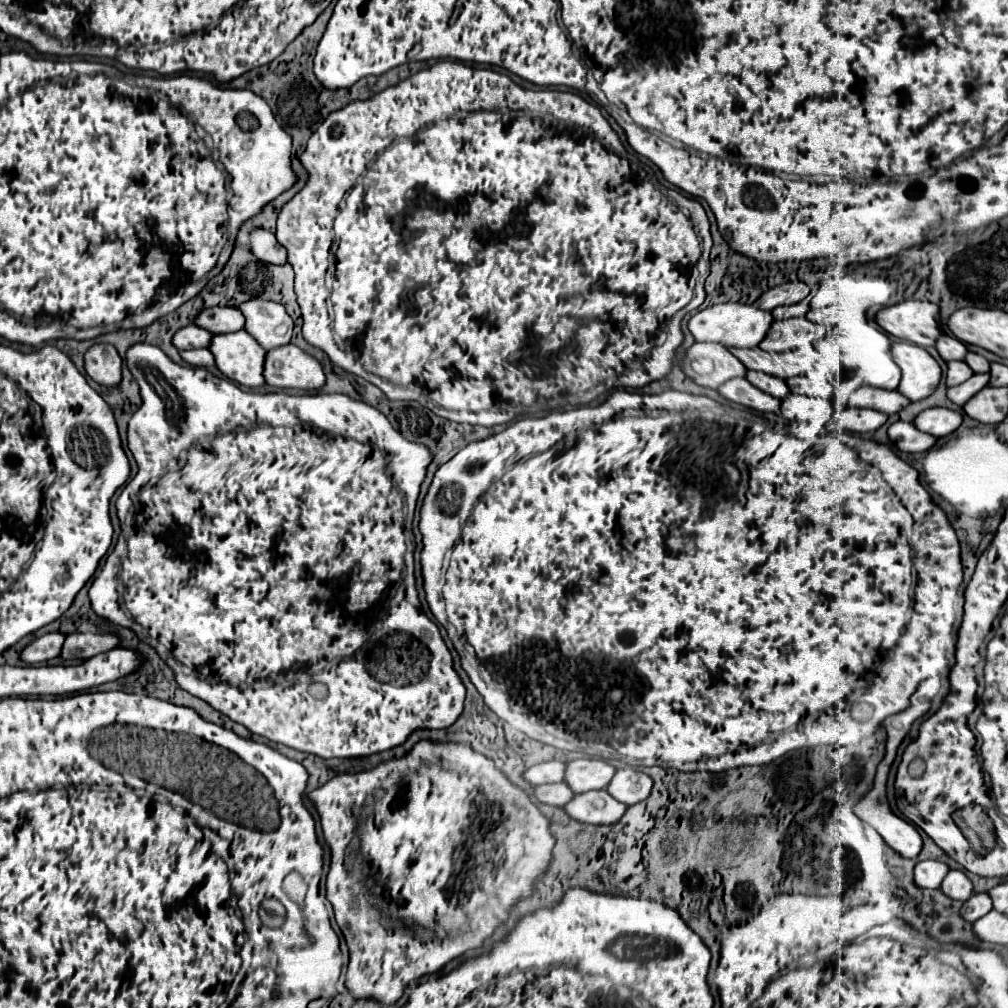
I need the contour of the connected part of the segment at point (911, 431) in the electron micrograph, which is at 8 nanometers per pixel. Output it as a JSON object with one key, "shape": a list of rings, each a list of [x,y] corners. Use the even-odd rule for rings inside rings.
{"shape":[[[896,422],[888,428],[890,440],[902,452],[926,452],[936,444],[936,436],[918,430],[912,422]]]}

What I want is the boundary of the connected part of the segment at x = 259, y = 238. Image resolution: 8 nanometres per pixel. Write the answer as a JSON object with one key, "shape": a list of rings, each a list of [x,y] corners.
{"shape":[[[254,230],[252,236],[252,252],[258,260],[266,262],[266,264],[286,264],[288,262],[288,252],[284,246],[278,244],[276,236],[268,230]]]}

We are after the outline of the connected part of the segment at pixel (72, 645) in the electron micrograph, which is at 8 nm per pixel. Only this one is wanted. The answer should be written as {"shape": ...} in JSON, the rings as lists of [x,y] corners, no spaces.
{"shape":[[[74,632],[68,634],[62,646],[64,660],[86,660],[96,654],[108,652],[120,644],[118,634],[92,634],[92,632]]]}

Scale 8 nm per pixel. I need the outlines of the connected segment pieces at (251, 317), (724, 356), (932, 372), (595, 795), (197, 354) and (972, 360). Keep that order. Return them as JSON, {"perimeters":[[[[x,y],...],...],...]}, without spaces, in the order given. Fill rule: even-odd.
{"perimeters":[[[[250,300],[238,306],[246,316],[246,332],[250,332],[264,350],[290,344],[292,318],[282,304],[266,300]]],[[[696,342],[688,352],[686,352],[686,362],[684,362],[684,370],[686,374],[700,386],[708,386],[708,388],[718,388],[720,384],[736,378],[736,376],[744,376],[746,368],[742,366],[742,362],[730,354],[730,350],[722,344],[702,344]],[[694,356],[706,356],[714,362],[714,370],[710,374],[698,374],[694,372],[688,364],[694,360]]],[[[892,338],[892,356],[902,370],[898,392],[910,396],[912,402],[928,398],[942,382],[940,362],[922,346]]],[[[608,790],[598,792],[584,792],[576,794],[570,804],[566,804],[566,812],[584,824],[616,824],[624,812],[628,810],[626,804],[618,802],[610,796]]],[[[200,348],[200,350],[184,350],[180,352],[180,356],[184,358],[184,362],[192,364],[192,366],[204,366],[204,368],[210,368],[214,366],[214,354],[206,348]]],[[[970,352],[964,360],[966,360],[966,364],[970,364],[970,368],[974,368],[976,374],[980,374],[980,372],[988,372],[988,370],[990,370],[990,360],[984,358],[982,354]]]]}

